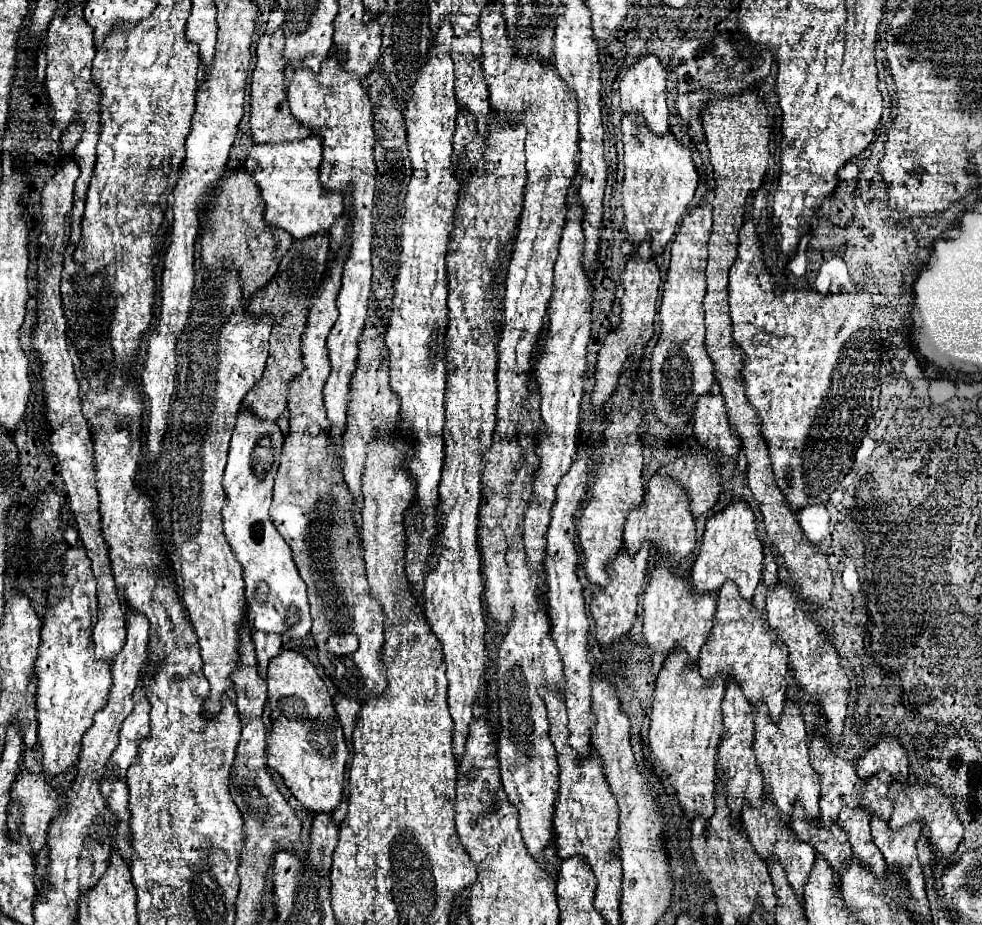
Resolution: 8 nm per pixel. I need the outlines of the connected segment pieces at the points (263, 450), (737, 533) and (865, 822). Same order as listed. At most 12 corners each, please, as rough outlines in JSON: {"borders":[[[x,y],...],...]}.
{"borders":[[[241,408],[223,528],[253,626],[311,632],[307,588],[267,514],[275,422]],[[743,500],[709,518],[691,570],[695,594],[735,582],[751,602],[763,572]],[[843,810],[837,824],[853,854],[883,878],[885,860],[871,840],[865,810]]]}

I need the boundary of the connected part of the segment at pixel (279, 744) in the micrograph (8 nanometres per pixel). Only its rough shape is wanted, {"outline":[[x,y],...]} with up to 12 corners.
{"outline":[[303,654],[269,662],[267,764],[305,810],[343,800],[349,748]]}

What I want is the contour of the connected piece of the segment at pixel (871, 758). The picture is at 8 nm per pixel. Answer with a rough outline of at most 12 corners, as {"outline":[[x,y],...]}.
{"outline":[[883,738],[857,762],[857,776],[867,780],[883,768],[907,770],[905,748]]}

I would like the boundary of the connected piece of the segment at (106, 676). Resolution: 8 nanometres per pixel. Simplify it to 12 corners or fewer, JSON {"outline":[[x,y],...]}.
{"outline":[[85,548],[53,578],[35,672],[43,774],[77,764],[107,702]]}

